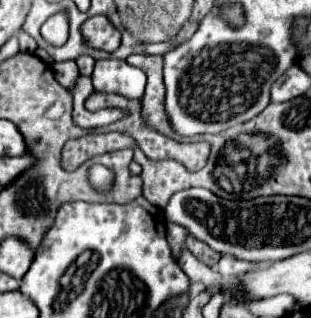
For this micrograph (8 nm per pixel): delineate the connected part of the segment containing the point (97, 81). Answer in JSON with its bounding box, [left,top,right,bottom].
[91,59,145,97]

